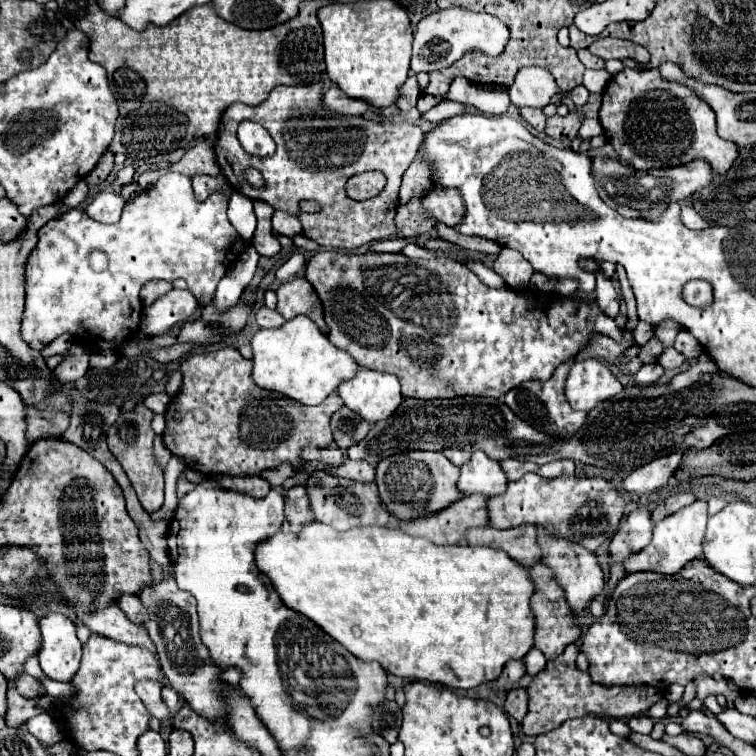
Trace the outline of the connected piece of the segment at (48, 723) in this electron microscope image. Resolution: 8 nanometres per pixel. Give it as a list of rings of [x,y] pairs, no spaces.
[[[40,713],[36,717],[32,717],[28,723],[26,723],[26,729],[36,737],[40,739],[42,743],[48,743],[48,745],[54,745],[58,741],[64,739],[64,731],[60,729],[60,725],[56,723],[56,719],[48,713]]]

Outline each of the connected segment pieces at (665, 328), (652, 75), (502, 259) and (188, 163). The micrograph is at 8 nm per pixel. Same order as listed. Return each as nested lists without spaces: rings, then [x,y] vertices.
[[[662,321],[660,325],[654,327],[654,335],[664,343],[664,347],[672,347],[674,345],[674,337],[678,335],[680,325],[674,321]]]
[[[624,69],[614,75],[602,95],[600,123],[618,157],[638,171],[704,159],[714,173],[724,175],[738,157],[738,145],[716,135],[716,119],[710,105],[696,93],[690,93],[686,85],[664,81],[658,69]]]
[[[502,247],[502,251],[498,253],[492,269],[508,283],[508,287],[512,289],[520,289],[521,285],[528,285],[534,273],[534,269],[520,251],[510,249],[510,247]]]
[[[200,141],[194,149],[188,149],[180,163],[176,163],[176,171],[194,177],[194,175],[210,175],[216,177],[220,173],[220,167],[216,165],[214,149],[212,145],[206,145],[206,141]]]

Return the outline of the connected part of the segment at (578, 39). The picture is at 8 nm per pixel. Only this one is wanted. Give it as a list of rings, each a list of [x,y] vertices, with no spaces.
[[[572,25],[572,27],[570,27],[570,41],[572,41],[572,47],[574,47],[574,49],[586,49],[586,47],[592,45],[594,37],[582,33],[580,29],[576,29],[576,27]]]

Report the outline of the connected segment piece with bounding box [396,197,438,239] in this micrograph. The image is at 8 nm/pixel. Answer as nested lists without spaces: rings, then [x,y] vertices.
[[[412,197],[408,203],[398,205],[396,227],[398,227],[400,237],[414,239],[414,237],[426,235],[438,223],[438,221],[432,221],[432,217],[424,217],[424,213],[420,213],[420,205],[416,205],[416,201],[420,201],[420,199]]]

